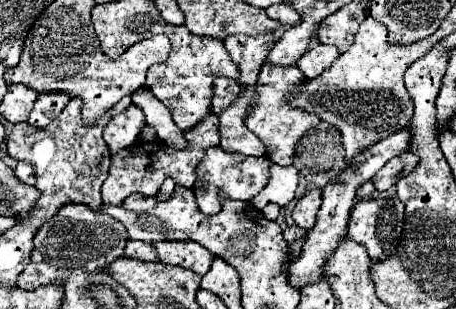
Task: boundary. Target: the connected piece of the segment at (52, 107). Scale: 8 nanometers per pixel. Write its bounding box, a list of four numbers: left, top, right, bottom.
[27,92,69,128]

